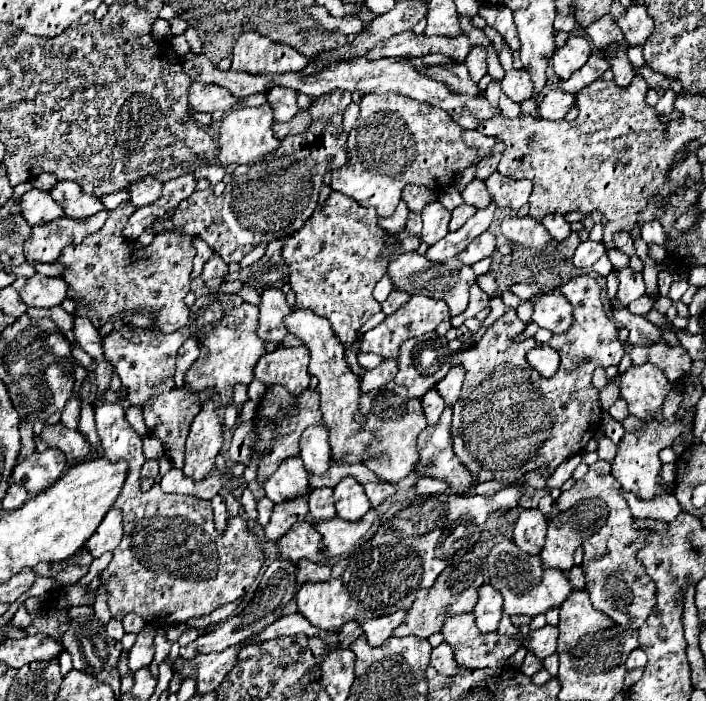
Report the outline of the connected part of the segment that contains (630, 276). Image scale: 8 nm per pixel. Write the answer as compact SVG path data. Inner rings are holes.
M622 269L618 271L618 293L616 299L626 307L630 305L634 299L644 295L644 279L642 273L636 273L632 269Z

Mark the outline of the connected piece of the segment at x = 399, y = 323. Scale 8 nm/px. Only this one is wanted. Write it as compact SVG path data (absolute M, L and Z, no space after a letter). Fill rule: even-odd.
M414 295L394 315L388 315L378 327L374 327L374 329L370 329L370 331L366 331L362 335L360 351L364 351L364 353L376 353L376 355L382 355L384 359L396 359L398 357L398 347L400 347L402 341L406 341L408 337L420 337L420 335L424 335L428 331L434 331L446 319L450 319L446 301Z

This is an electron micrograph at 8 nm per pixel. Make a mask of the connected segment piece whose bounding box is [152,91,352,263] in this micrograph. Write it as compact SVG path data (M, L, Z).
M344 91L316 97L306 109L312 123L304 133L284 137L274 153L252 165L238 165L222 195L215 195L212 188L194 191L166 221L152 223L154 233L184 231L186 235L200 237L224 263L240 263L256 245L268 245L274 239L296 233L318 205L326 171L334 171L348 161L348 133L342 129L342 113L350 103L350 93Z

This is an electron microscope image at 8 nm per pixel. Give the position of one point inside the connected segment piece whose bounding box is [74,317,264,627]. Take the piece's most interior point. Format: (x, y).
(171, 565)

